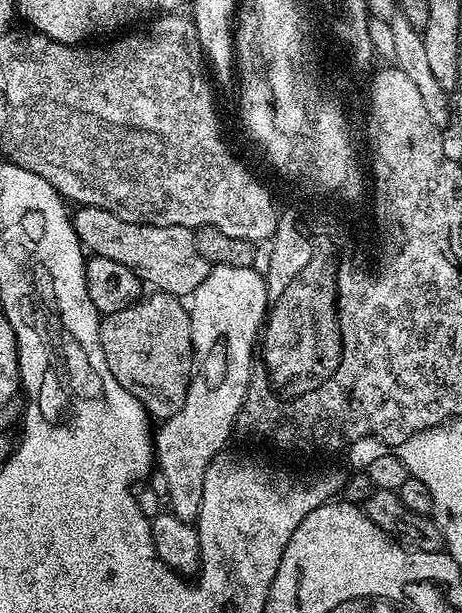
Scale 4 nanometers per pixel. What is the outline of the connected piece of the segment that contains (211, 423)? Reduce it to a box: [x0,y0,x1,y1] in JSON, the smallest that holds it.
[153,264,269,523]

